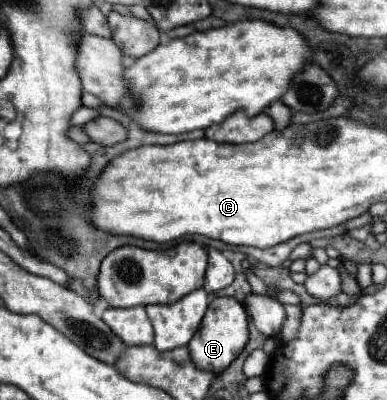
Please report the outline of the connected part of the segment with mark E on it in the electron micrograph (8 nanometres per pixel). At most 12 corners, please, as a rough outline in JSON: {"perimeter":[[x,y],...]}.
{"perimeter":[[215,298],[189,354],[199,370],[221,374],[243,352],[243,304]]}

